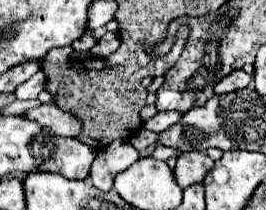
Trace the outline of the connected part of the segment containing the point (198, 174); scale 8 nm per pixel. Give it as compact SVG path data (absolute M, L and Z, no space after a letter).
M191 151L191 153L181 153L177 157L177 165L175 165L175 179L179 183L181 189L187 189L189 185L201 183L205 179L205 175L211 171L213 167L213 159L203 151Z

